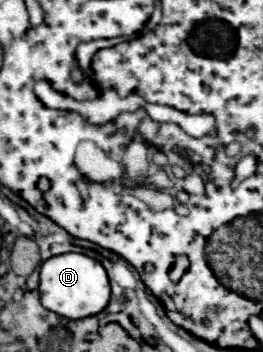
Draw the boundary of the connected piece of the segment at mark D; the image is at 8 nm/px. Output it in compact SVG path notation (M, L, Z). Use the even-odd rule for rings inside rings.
M59 254L41 264L41 280L39 280L41 304L65 318L77 320L99 314L111 296L109 278L101 262L85 256L85 254Z

